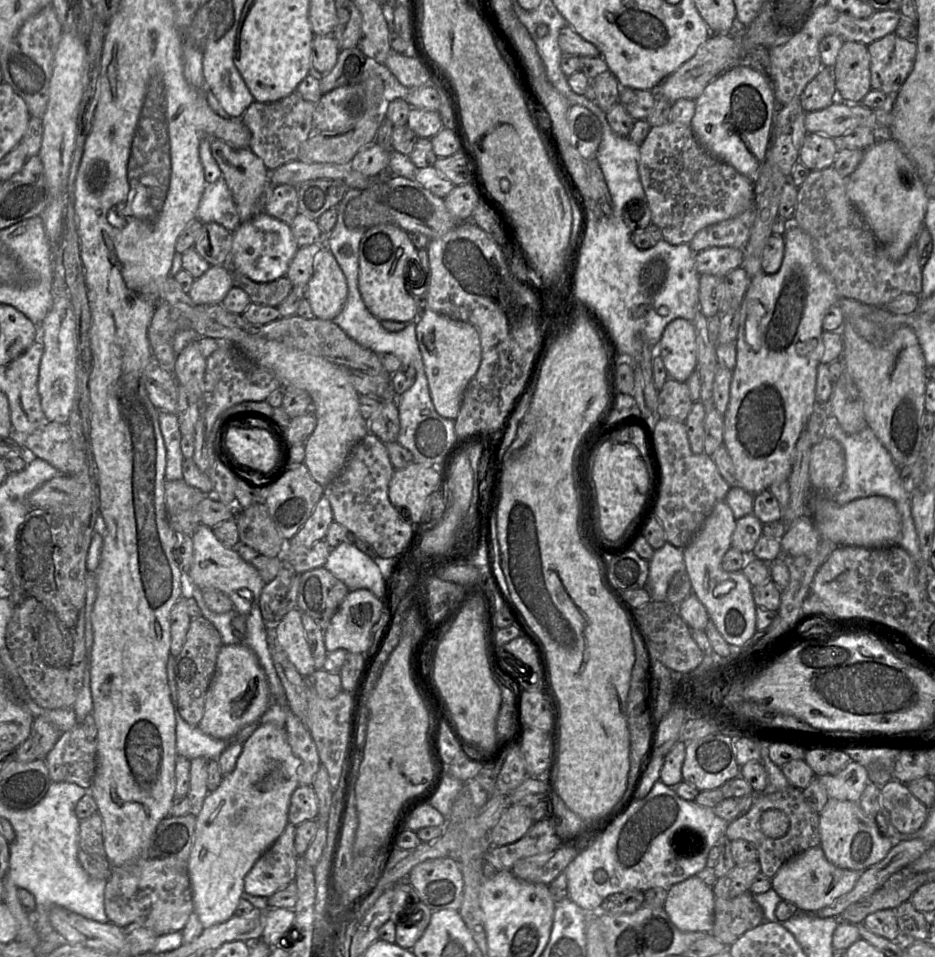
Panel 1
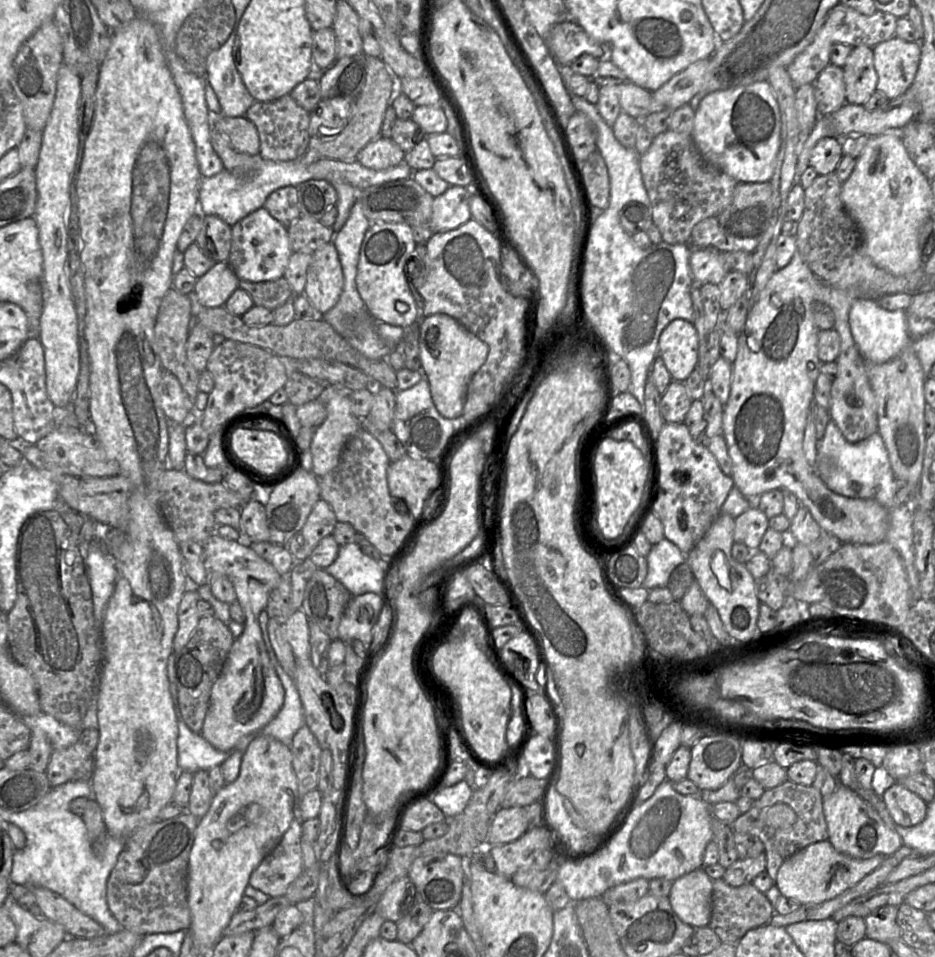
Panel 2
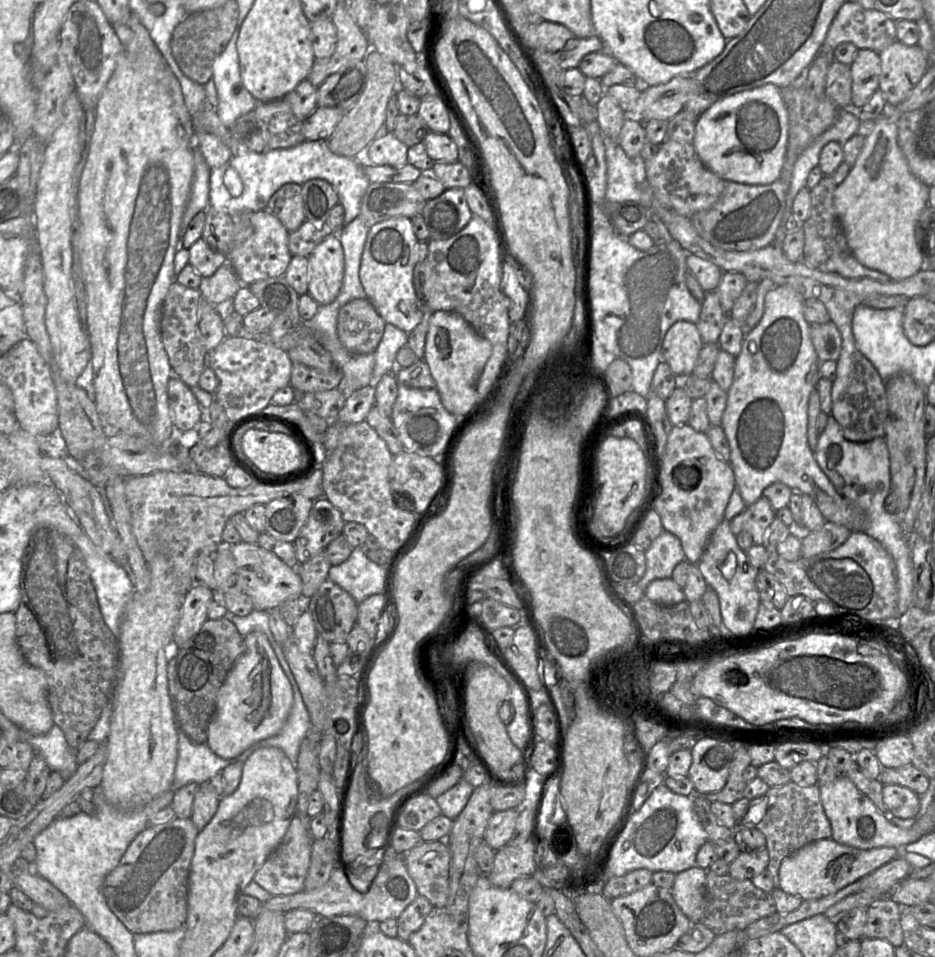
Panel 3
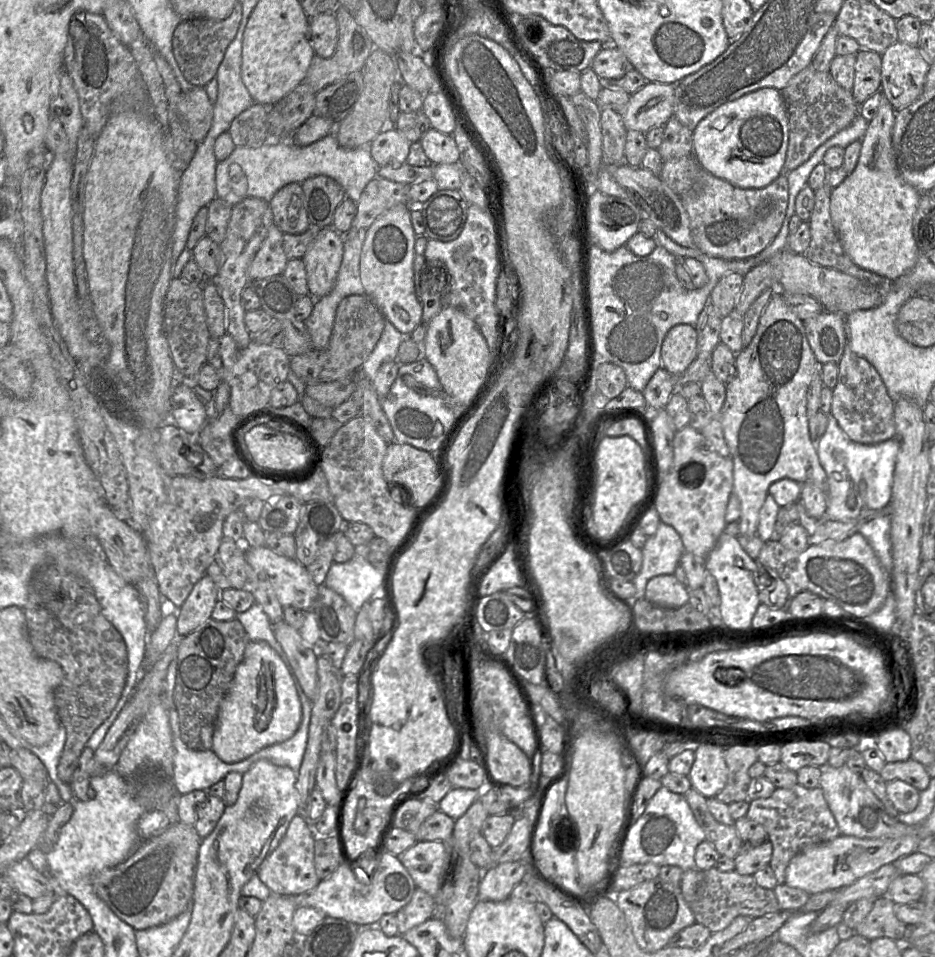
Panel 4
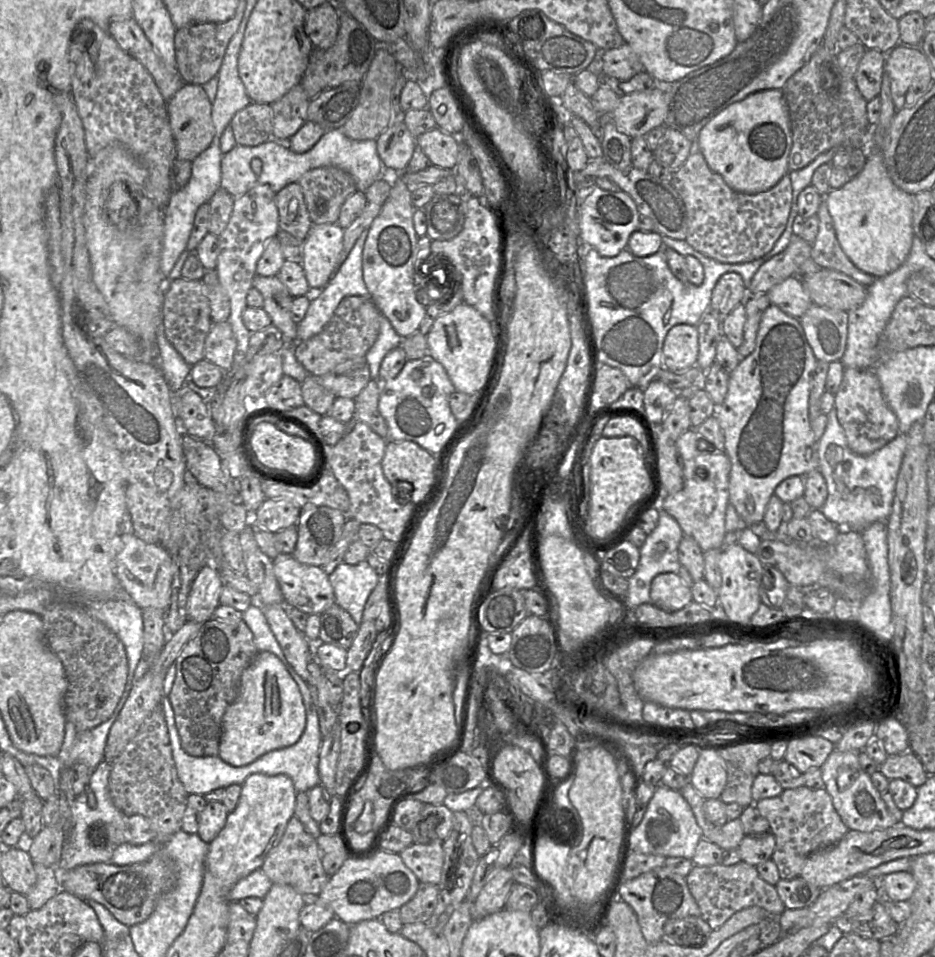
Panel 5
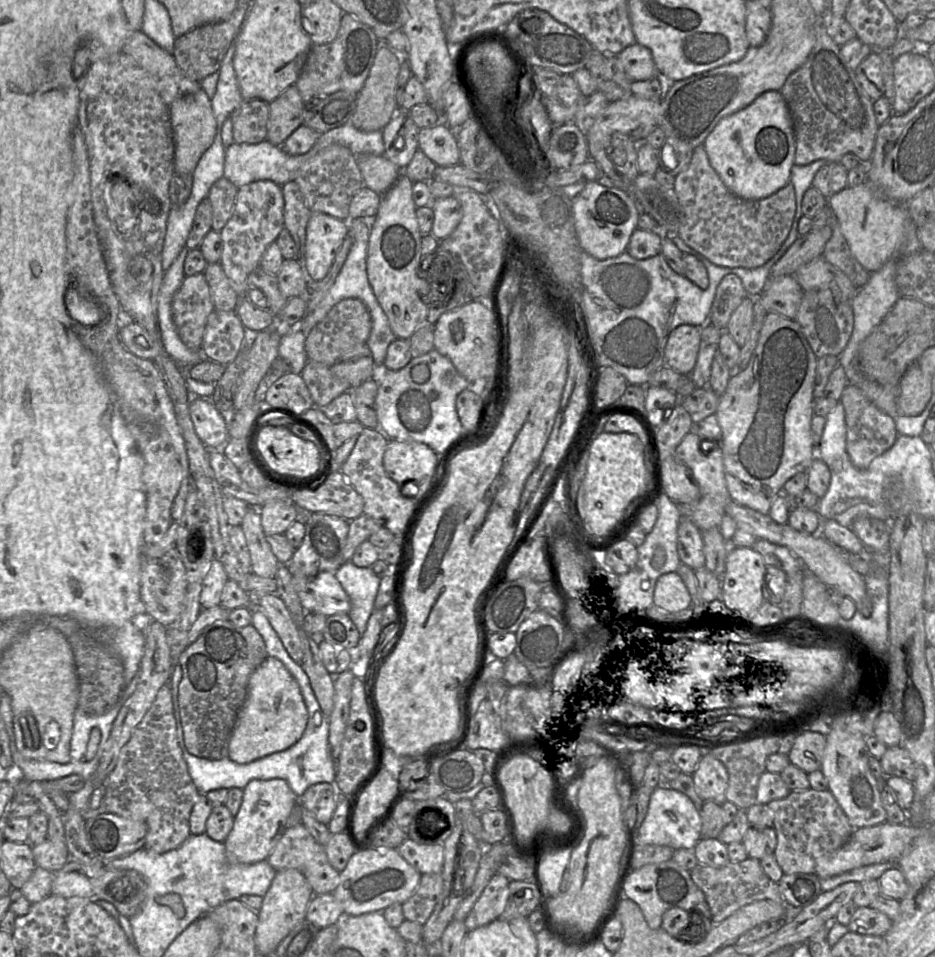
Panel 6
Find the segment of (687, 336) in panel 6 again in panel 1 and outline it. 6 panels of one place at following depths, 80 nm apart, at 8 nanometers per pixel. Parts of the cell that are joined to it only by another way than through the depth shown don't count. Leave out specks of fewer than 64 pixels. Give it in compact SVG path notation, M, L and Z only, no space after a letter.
M683 318L672 320L664 329L657 346L666 372L671 379L686 382L696 369L697 345L691 321Z

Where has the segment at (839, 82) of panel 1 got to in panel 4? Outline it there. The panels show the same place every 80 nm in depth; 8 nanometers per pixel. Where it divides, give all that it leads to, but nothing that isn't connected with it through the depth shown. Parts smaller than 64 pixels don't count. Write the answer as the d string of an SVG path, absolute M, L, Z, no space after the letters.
M869 49L856 53L852 94L860 106L881 89L881 54Z

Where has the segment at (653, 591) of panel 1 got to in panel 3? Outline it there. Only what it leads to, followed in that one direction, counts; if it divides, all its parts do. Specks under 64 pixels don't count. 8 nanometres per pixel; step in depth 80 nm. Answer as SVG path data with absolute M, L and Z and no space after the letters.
M665 530L656 539L651 540L644 555L646 570L637 583L642 590L655 579L671 578L675 566L685 560L681 541Z

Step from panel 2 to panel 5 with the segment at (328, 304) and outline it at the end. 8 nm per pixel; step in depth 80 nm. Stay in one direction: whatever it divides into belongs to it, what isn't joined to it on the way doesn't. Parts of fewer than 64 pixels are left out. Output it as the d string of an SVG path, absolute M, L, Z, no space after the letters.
M337 223L313 224L302 245L301 264L312 291L323 289L339 267L344 229Z

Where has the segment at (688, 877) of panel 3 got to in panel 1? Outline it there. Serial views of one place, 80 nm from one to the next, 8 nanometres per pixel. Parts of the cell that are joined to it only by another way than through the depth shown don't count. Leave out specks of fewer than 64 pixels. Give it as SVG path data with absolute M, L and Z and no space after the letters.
M694 875L668 889L663 907L679 930L712 933L714 902L712 887Z

